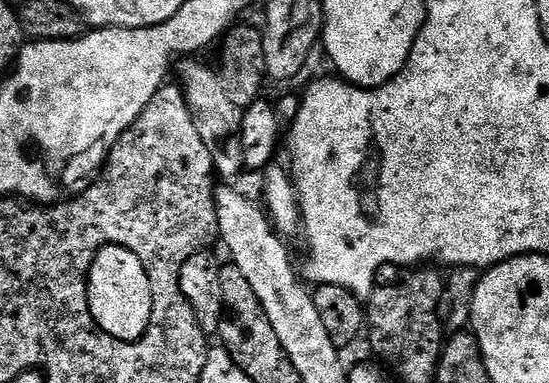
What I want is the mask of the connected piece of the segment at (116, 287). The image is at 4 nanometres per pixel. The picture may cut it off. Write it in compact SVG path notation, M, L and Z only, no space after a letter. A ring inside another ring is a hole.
M104 246L89 269L86 292L90 315L106 335L122 343L137 343L146 335L152 315L152 289L143 263L122 246Z

